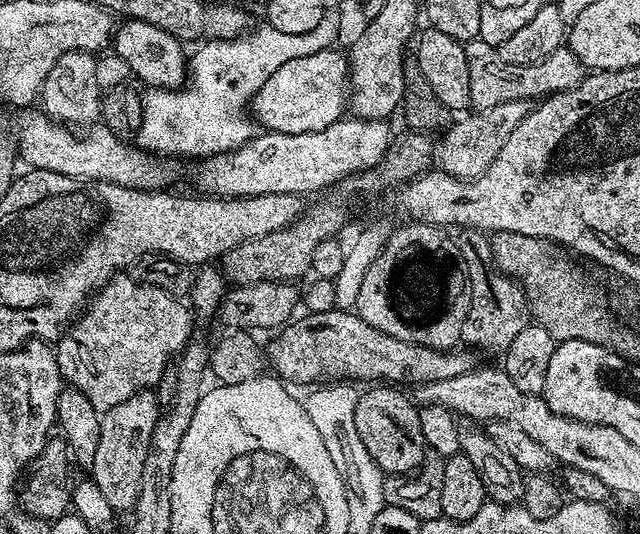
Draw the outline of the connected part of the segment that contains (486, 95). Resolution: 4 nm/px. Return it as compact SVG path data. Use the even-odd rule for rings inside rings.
M478 38L466 41L466 43L463 44L463 49L465 50L465 62L469 62L469 94L471 95L471 108L475 110L492 108L493 106L501 106L501 102L513 102L514 100L526 100L531 102L534 101L534 96L539 96L537 98L546 98L554 93L564 92L573 86L577 86L583 81L583 77L585 75L585 69L582 62L579 61L576 54L571 52L567 46L561 46L557 50L553 50L553 54L548 56L547 59L541 61L540 64L510 64L509 62L505 62L505 58L501 58L501 54L499 53L496 45L490 44L489 42L485 42L484 40L480 40Z

